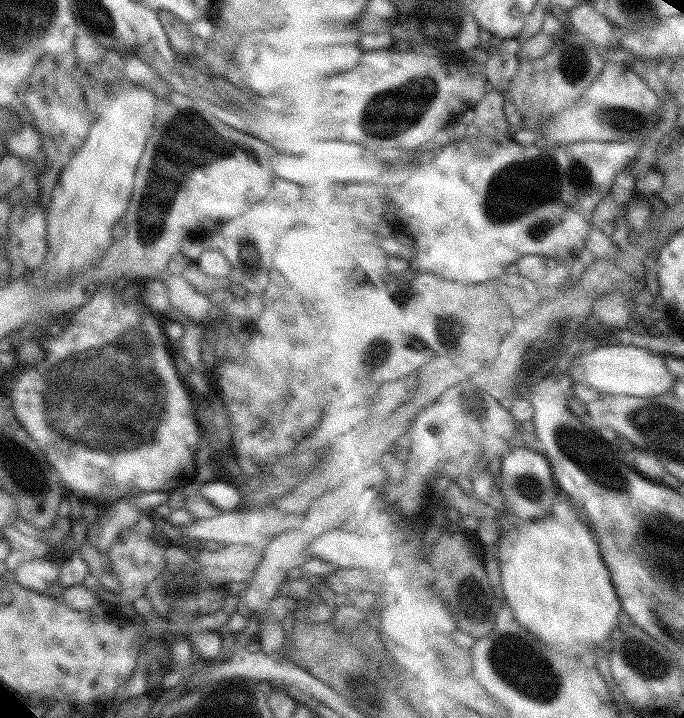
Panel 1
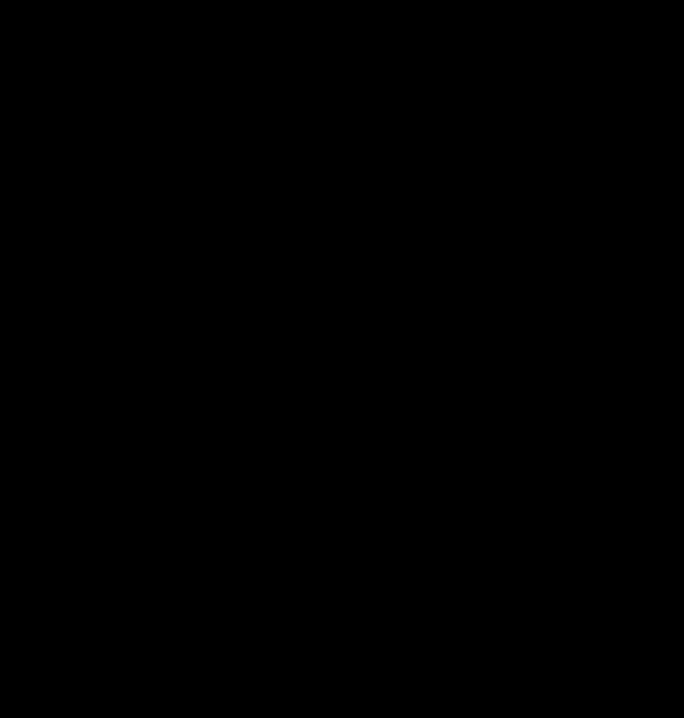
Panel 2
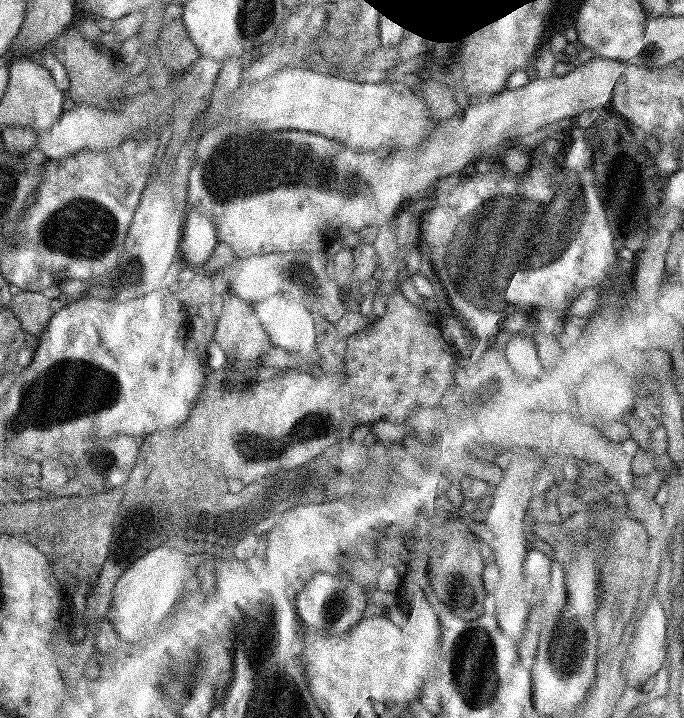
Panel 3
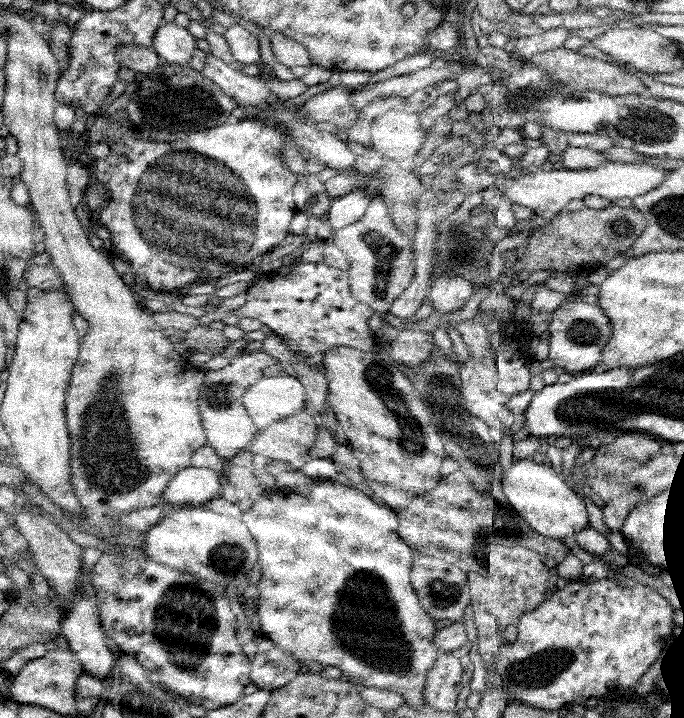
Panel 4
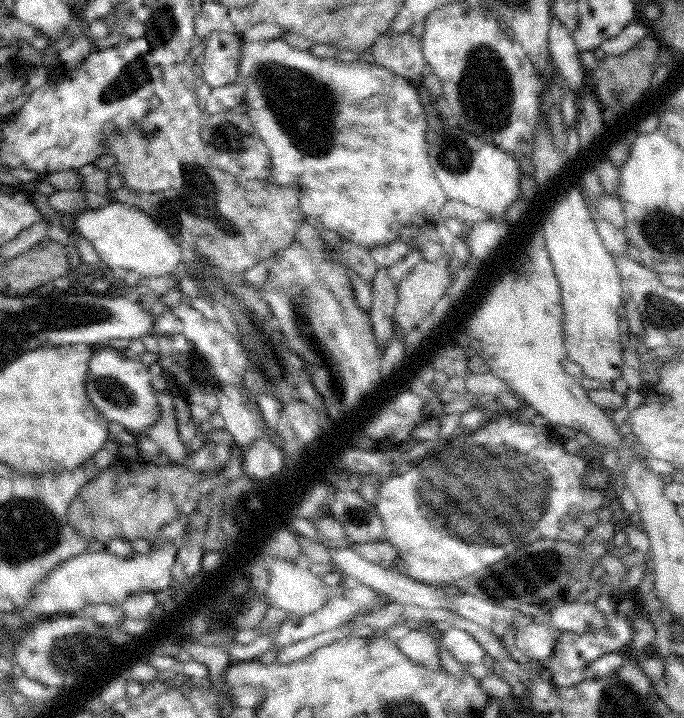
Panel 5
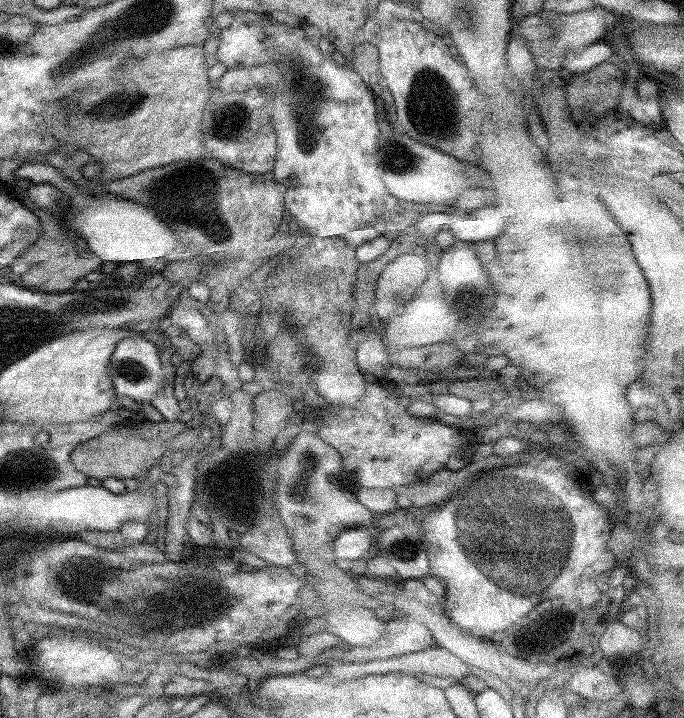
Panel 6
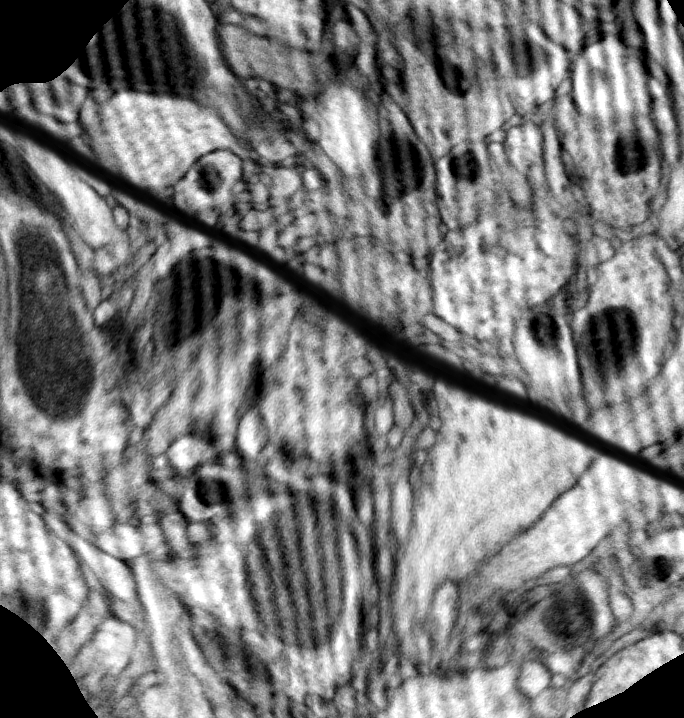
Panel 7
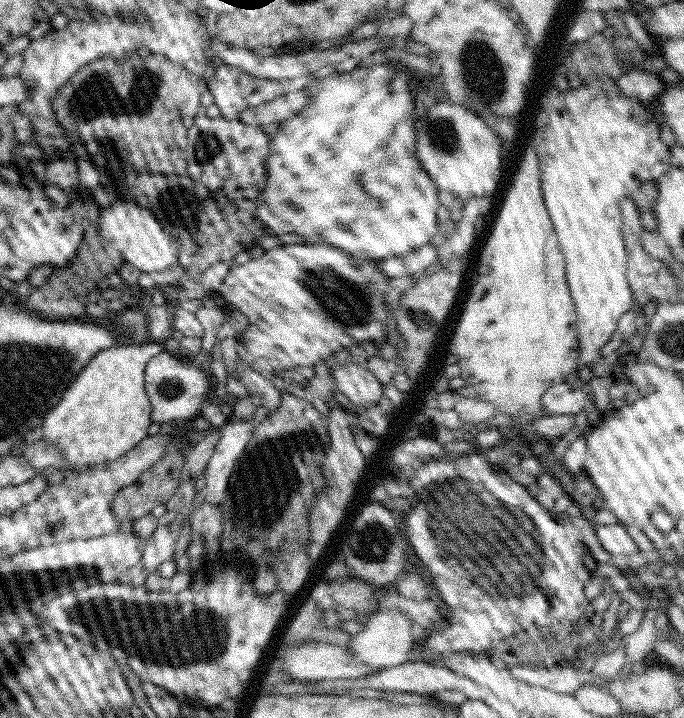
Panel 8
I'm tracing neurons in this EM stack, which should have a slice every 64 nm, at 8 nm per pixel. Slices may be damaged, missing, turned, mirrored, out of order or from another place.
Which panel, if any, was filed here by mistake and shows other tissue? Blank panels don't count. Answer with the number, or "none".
none

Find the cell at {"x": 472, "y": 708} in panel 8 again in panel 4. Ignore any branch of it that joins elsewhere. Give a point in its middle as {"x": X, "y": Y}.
{"x": 244, "y": 47}

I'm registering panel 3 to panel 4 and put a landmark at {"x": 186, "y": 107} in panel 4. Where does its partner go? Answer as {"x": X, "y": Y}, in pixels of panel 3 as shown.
{"x": 628, "y": 201}

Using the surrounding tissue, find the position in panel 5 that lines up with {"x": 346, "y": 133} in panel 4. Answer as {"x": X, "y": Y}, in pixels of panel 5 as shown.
{"x": 341, "y": 580}

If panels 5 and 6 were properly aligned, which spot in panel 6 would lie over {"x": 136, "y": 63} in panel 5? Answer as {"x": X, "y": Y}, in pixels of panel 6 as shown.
{"x": 98, "y": 34}

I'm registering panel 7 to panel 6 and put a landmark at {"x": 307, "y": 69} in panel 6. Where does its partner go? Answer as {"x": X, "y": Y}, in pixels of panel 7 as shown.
{"x": 541, "y": 207}

